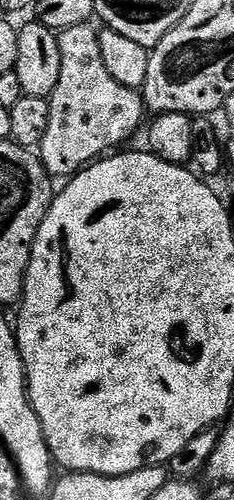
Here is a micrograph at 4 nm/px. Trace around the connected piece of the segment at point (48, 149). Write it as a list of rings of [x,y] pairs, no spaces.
[[[93,21],[76,24],[76,28],[58,34],[60,80],[56,80],[56,88],[48,99],[48,132],[44,132],[40,147],[42,164],[55,179],[69,179],[107,152],[121,147],[118,145],[141,128],[142,117],[148,114],[141,93],[120,84],[104,68],[98,43],[100,30],[94,25]]]

